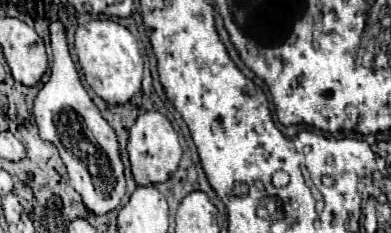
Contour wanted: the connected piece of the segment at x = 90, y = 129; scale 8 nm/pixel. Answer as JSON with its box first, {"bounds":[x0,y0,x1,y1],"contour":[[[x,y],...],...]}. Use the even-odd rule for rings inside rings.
{"bounds":[33,21,125,215],"contour":[[[61,21],[49,23],[49,39],[53,49],[51,77],[35,97],[33,117],[39,127],[41,139],[51,141],[59,149],[71,185],[83,197],[87,209],[97,215],[103,215],[113,211],[119,205],[121,197],[125,195],[125,175],[119,157],[117,137],[111,125],[101,117],[99,109],[91,101],[85,87],[81,85],[79,73],[69,55],[69,43]]]}

